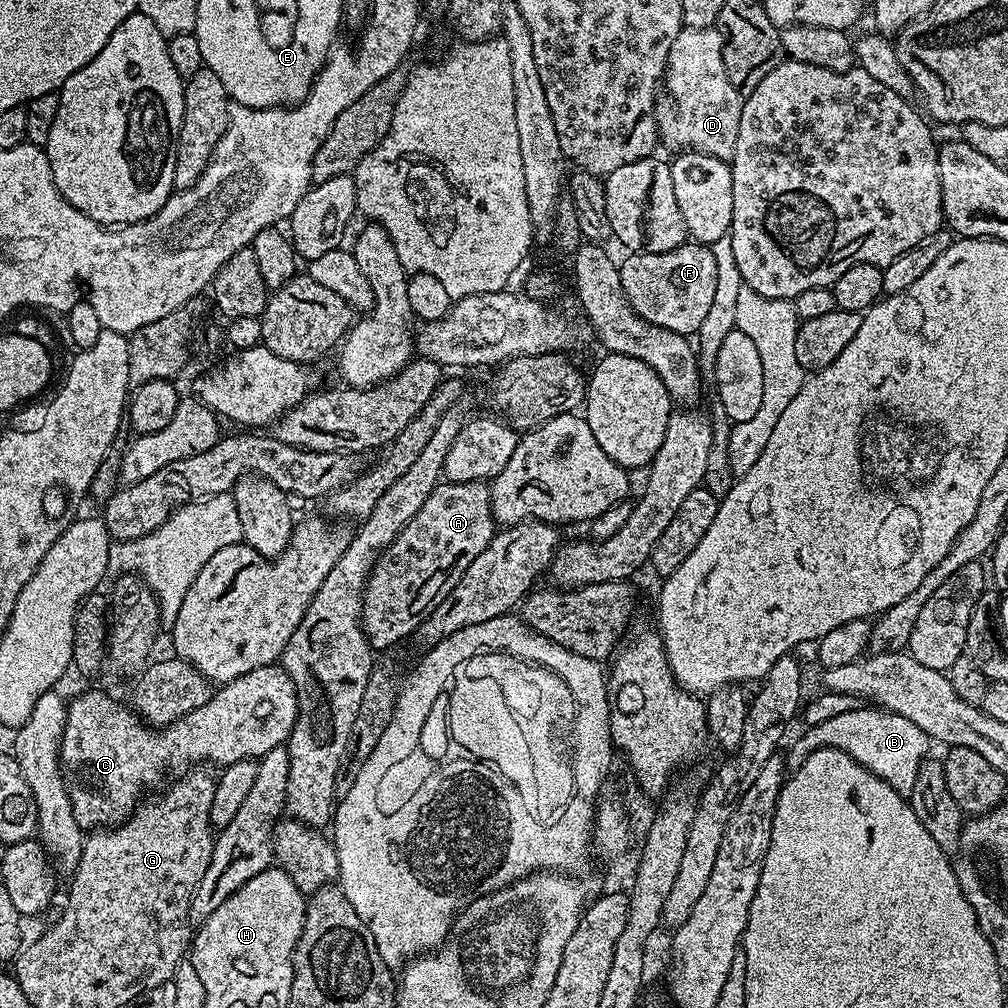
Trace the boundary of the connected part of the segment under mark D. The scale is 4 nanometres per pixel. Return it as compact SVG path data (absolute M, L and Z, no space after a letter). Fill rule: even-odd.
M719 27L681 28L674 46L670 46L668 70L662 85L662 95L656 106L656 131L661 145L675 150L705 152L720 160L731 161L738 142L738 122L742 118L742 93L730 82L722 58L724 36Z

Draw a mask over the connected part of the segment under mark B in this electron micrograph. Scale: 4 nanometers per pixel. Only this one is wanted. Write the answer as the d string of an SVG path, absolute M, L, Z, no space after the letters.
M861 706L858 710L850 710L846 714L838 714L838 718L830 718L830 722L822 722L818 726L808 728L805 736L800 736L792 744L786 755L789 769L800 767L802 761L816 748L837 748L854 758L866 770L872 772L905 798L911 797L914 790L914 778L918 778L918 770L925 760L929 759L928 744L930 738L910 718L902 718L893 712L886 712L875 706Z

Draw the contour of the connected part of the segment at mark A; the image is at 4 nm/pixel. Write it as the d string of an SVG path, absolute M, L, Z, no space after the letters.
M485 481L437 484L430 498L422 502L422 510L410 518L402 534L398 534L398 538L394 538L394 542L390 542L390 546L377 555L372 565L372 573L368 576L364 590L360 627L368 636L368 643L373 649L392 648L399 640L407 636L409 639L416 627L439 606L442 598L446 598L446 594L458 586L462 574L466 574L466 566L470 566L470 562L474 562L474 558L486 550L497 531L497 522L492 517L492 490Z

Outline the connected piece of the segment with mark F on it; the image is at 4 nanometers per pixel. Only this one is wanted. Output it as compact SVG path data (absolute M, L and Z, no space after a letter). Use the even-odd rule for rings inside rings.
M686 242L682 247L663 251L662 254L646 254L645 252L629 253L620 265L620 281L624 296L630 306L646 322L660 326L679 336L691 337L708 320L712 307L717 307L714 298L716 291L716 260L709 245Z

